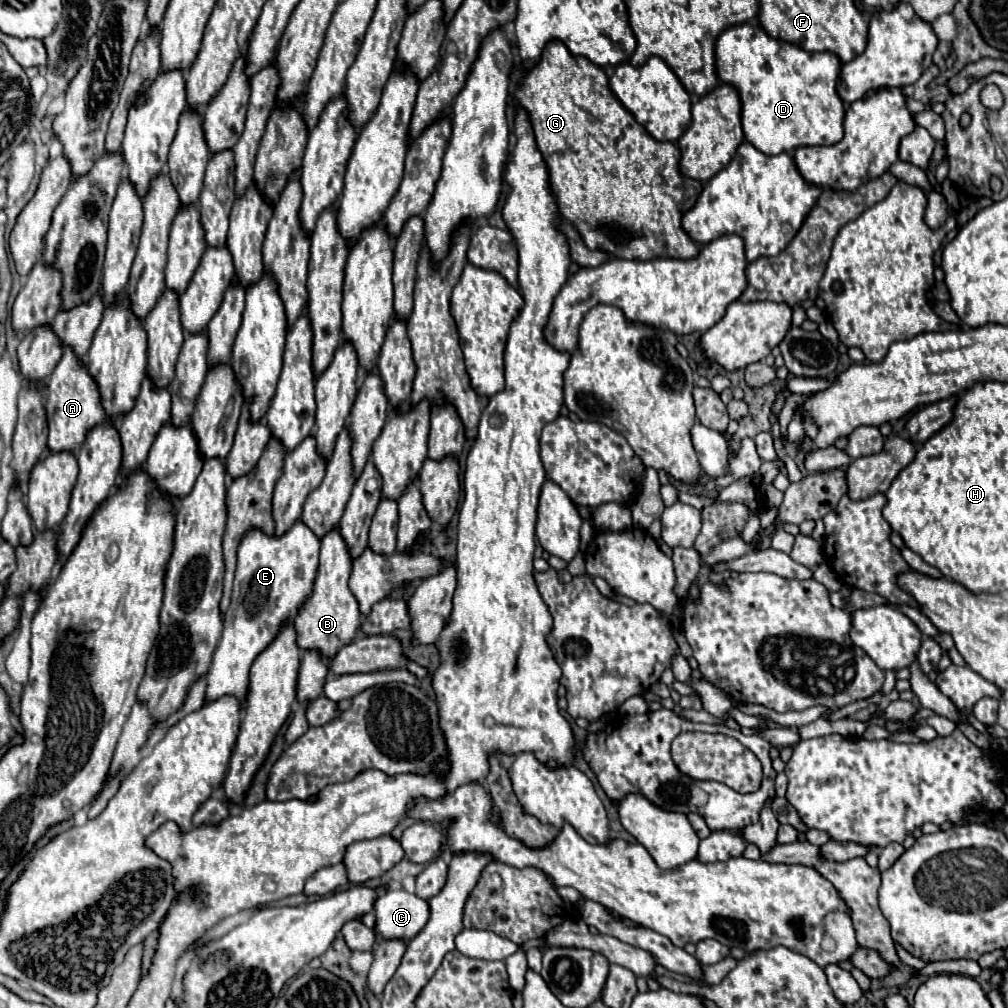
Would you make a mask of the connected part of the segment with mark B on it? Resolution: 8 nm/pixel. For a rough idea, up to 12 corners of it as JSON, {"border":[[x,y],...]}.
{"border":[[339,531],[321,539],[313,595],[295,619],[297,647],[331,661],[355,641],[361,613],[347,587]]}

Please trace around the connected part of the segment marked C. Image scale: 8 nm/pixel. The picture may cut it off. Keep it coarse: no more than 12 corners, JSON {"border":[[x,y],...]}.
{"border":[[405,889],[375,903],[375,931],[413,939],[429,919],[429,903]]}

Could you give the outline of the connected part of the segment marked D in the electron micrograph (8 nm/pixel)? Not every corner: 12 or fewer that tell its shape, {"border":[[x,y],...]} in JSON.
{"border":[[723,31],[717,77],[765,155],[843,139],[833,53]]}

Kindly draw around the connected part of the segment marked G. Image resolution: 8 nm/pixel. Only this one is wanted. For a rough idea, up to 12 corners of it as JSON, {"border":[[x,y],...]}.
{"border":[[555,39],[515,63],[557,211],[591,251],[691,259],[701,185]]}

